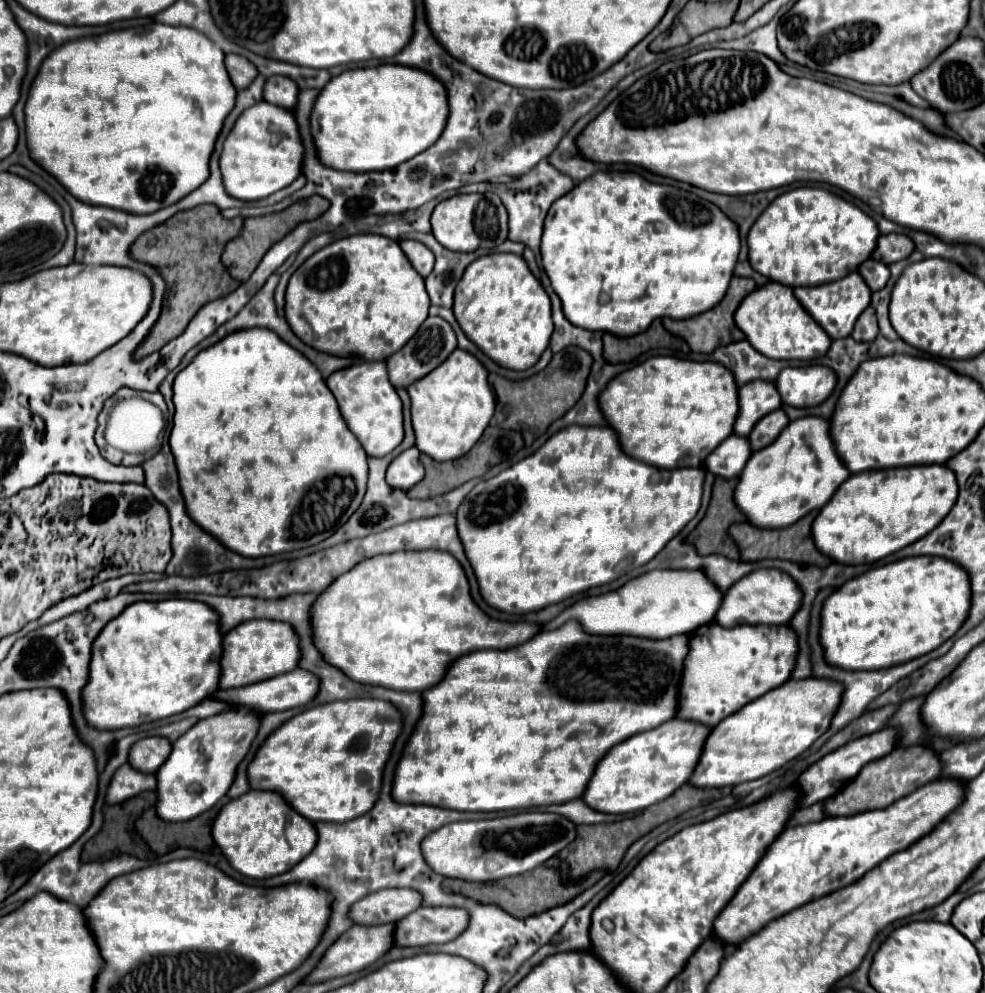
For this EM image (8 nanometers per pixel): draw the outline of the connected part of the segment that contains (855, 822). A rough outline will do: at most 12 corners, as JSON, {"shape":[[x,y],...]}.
{"shape":[[937,779],[885,809],[789,827],[719,913],[739,945],[855,883],[963,801]]}

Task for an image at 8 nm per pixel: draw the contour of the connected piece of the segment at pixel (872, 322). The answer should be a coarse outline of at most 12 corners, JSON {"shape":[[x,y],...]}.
{"shape":[[875,309],[859,315],[851,337],[873,341],[879,335]]}

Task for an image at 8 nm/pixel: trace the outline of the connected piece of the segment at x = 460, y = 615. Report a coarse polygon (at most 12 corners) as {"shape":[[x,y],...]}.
{"shape":[[443,551],[361,561],[317,597],[325,661],[353,681],[435,687],[499,621]]}

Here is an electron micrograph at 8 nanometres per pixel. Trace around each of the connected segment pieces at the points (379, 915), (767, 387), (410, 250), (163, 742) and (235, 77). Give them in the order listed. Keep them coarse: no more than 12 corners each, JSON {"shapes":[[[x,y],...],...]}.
{"shapes":[[[381,889],[351,907],[361,925],[397,923],[423,905],[415,889]],[[755,379],[739,389],[735,433],[755,423],[783,401],[773,381]],[[399,241],[403,253],[421,277],[433,271],[435,257],[419,241]],[[145,737],[131,747],[129,763],[155,773],[173,745],[165,737]],[[243,55],[225,57],[227,71],[239,91],[257,77]]]}

